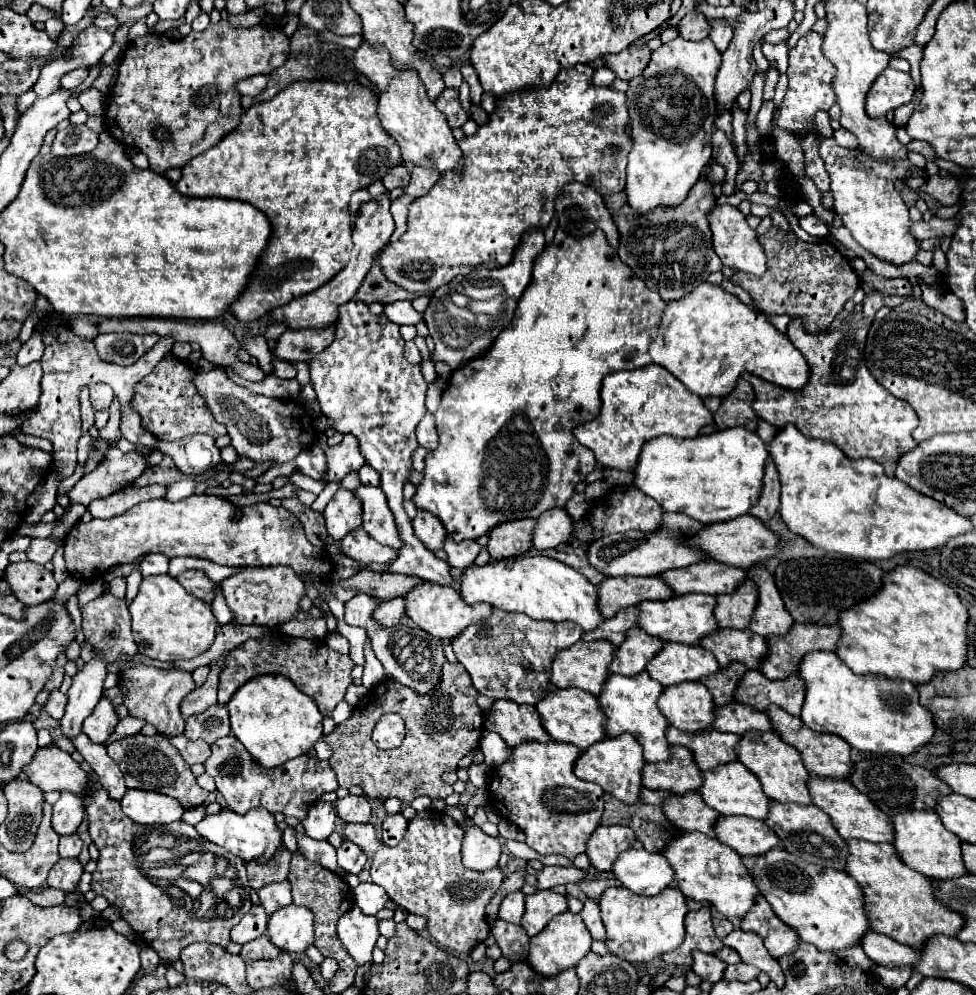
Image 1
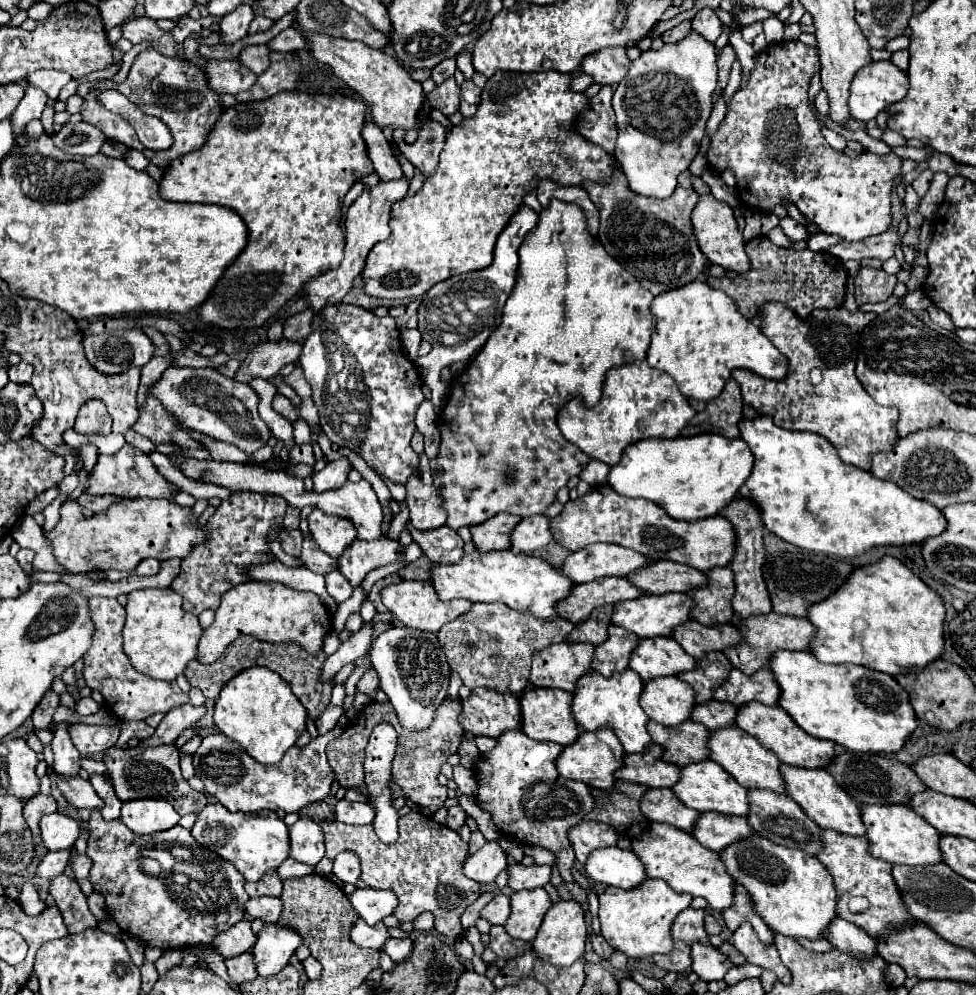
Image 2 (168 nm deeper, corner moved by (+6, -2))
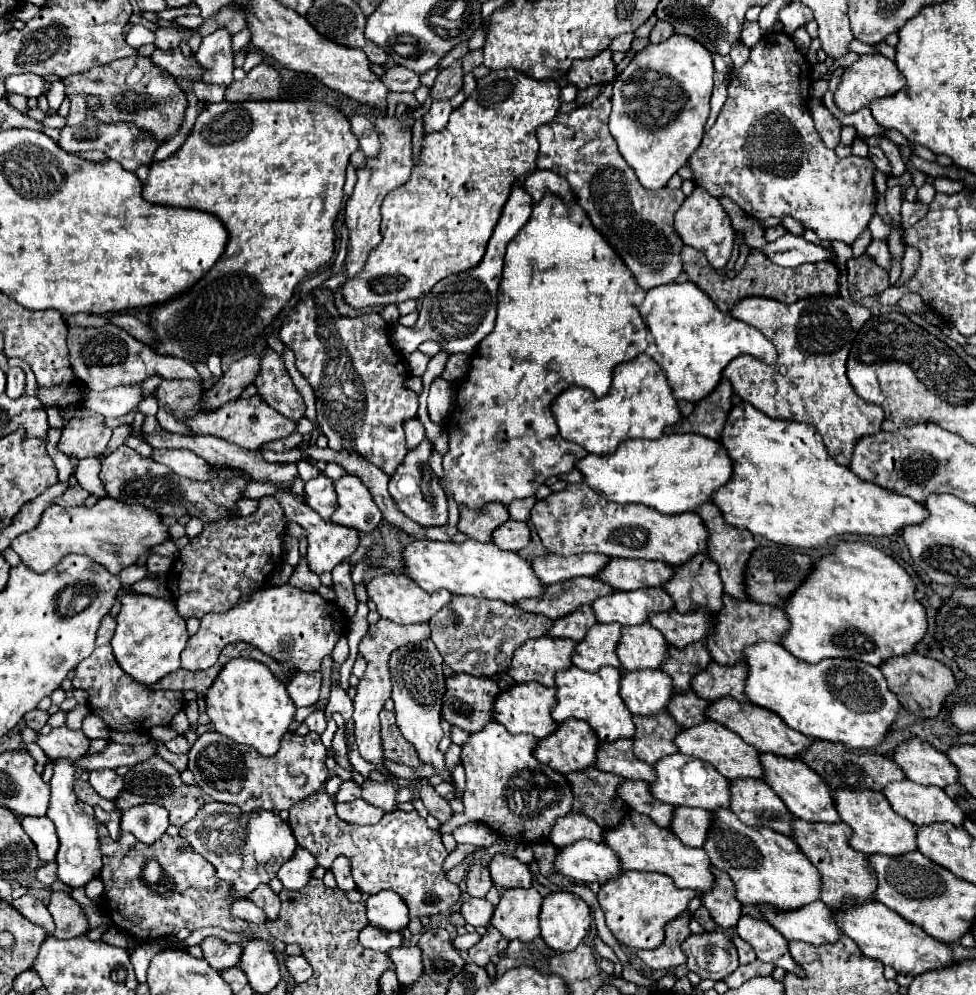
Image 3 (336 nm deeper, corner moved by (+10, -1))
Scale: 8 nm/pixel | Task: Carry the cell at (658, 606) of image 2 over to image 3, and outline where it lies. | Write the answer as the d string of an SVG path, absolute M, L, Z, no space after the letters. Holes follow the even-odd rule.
M642 588L632 592L614 592L592 604L598 622L618 622L622 626L646 624L650 614L670 612L674 600L664 588Z

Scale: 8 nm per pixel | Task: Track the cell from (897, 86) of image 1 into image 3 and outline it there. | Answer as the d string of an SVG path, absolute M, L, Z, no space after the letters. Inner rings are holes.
M882 54L860 56L858 62L854 62L850 68L844 70L842 82L840 82L840 86L838 86L836 94L834 94L834 102L844 114L854 114L860 108L870 106L872 100L892 96L902 88L904 88L904 76L902 76L902 72L896 68L896 64L892 60L884 58Z

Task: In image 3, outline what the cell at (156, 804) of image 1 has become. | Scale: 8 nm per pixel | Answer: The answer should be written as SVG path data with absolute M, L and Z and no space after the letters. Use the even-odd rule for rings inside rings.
M140 804L122 812L122 832L134 834L144 844L154 844L168 826L168 810L158 804Z

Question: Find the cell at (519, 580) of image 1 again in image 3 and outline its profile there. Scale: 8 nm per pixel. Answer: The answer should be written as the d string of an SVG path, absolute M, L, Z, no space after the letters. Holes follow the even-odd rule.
M414 540L404 550L406 574L420 584L426 592L450 590L452 594L470 594L478 598L498 598L508 604L516 604L524 598L544 596L546 586L536 576L530 562L526 562L516 552L500 550L494 542L480 544L478 540L456 542L432 542L432 540Z

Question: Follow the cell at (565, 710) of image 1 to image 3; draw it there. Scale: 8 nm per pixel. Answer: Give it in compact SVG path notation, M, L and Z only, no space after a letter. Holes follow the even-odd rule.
M526 682L526 684L514 684L510 690L504 690L498 694L498 700L494 702L494 718L510 734L532 734L536 738L546 738L554 734L558 724L552 718L552 708L556 706L556 690L546 688L536 682Z

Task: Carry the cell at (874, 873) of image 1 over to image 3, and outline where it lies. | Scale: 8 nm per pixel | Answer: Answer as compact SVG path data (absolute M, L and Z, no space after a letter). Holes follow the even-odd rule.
M794 820L794 842L808 856L808 860L818 868L818 872L822 876L820 900L832 912L838 912L844 906L842 902L846 902L846 898L852 898L854 902L872 902L874 892L876 892L876 874L872 872L868 856L850 848L850 834L852 834L852 828L848 824L842 824L842 822L840 824L814 824L814 822L804 822L804 820Z

